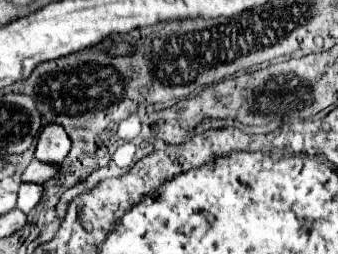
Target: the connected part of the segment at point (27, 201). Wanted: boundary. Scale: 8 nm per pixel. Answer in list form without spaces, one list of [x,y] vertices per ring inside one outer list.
[[[23,182],[21,188],[19,188],[19,200],[17,200],[17,206],[27,214],[29,210],[33,210],[39,200],[43,196],[43,186],[41,184],[35,184],[35,182]]]

